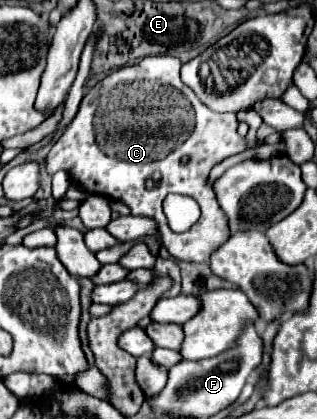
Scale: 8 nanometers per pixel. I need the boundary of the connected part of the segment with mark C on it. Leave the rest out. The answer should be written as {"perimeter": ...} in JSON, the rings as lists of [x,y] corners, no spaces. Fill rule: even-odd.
{"perimeter":[[[159,55],[159,57],[145,57],[137,65],[121,67],[107,75],[101,83],[97,83],[81,101],[75,119],[67,125],[61,139],[53,145],[51,153],[47,155],[47,171],[53,175],[59,169],[65,169],[89,195],[101,195],[107,199],[119,199],[129,205],[133,215],[145,215],[159,223],[163,247],[177,259],[177,261],[193,261],[193,263],[207,263],[211,253],[221,247],[229,239],[229,225],[227,215],[217,203],[213,185],[209,183],[209,171],[225,161],[231,155],[243,153],[249,149],[247,139],[239,137],[237,133],[237,117],[233,113],[213,113],[207,109],[195,93],[179,79],[179,59]],[[189,155],[189,165],[181,165],[179,159]],[[169,193],[181,193],[193,197],[201,207],[199,221],[185,233],[175,233],[169,229],[167,217],[163,213],[163,199]]]}

